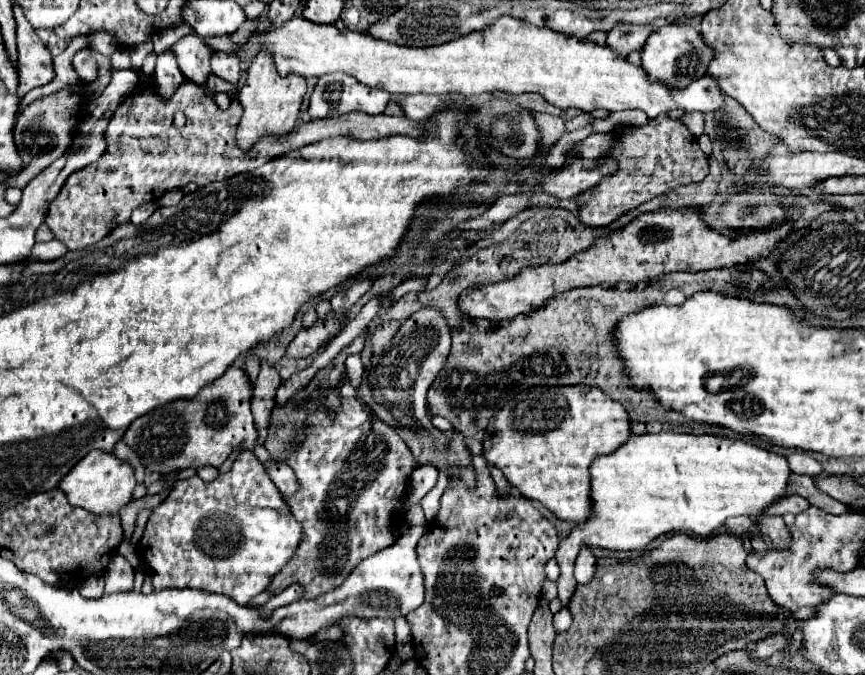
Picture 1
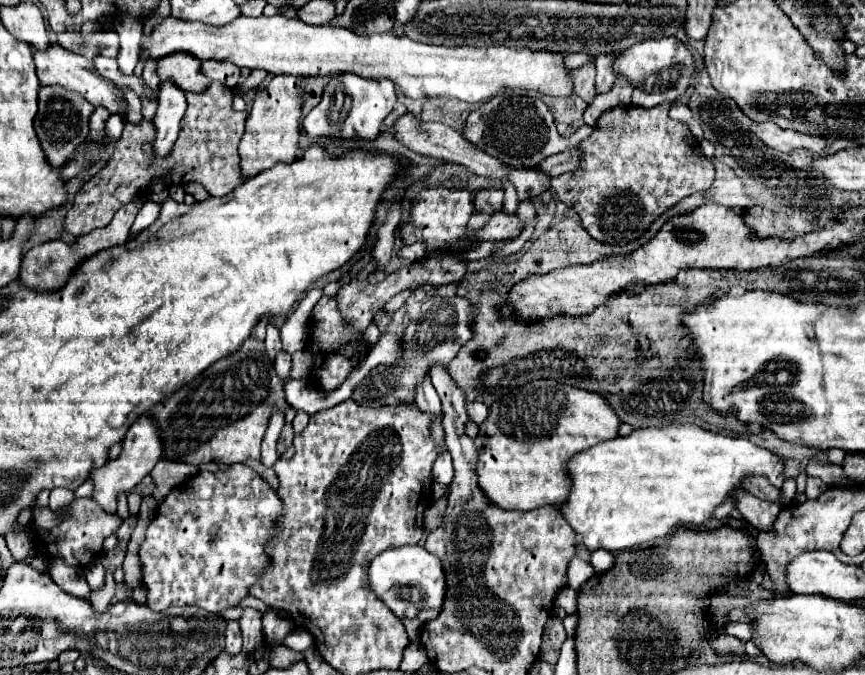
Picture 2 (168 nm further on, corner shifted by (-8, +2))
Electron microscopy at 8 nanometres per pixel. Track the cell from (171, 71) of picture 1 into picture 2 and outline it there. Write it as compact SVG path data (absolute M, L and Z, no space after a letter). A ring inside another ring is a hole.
M165 81L159 89L159 109L155 113L155 127L157 127L157 139L153 143L157 155L167 155L179 135L179 123L183 119L183 113L187 109L185 93L173 83Z

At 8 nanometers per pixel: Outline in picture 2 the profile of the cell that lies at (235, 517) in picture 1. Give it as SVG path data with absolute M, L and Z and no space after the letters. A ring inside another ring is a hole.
M235 463L227 471L201 471L171 489L165 501L157 507L147 529L147 539L139 547L147 605L161 611L171 605L197 605L209 613L239 605L249 597L249 587L253 587L271 565L271 557L265 549L277 535L277 515L281 511L283 503L277 491L243 463Z

